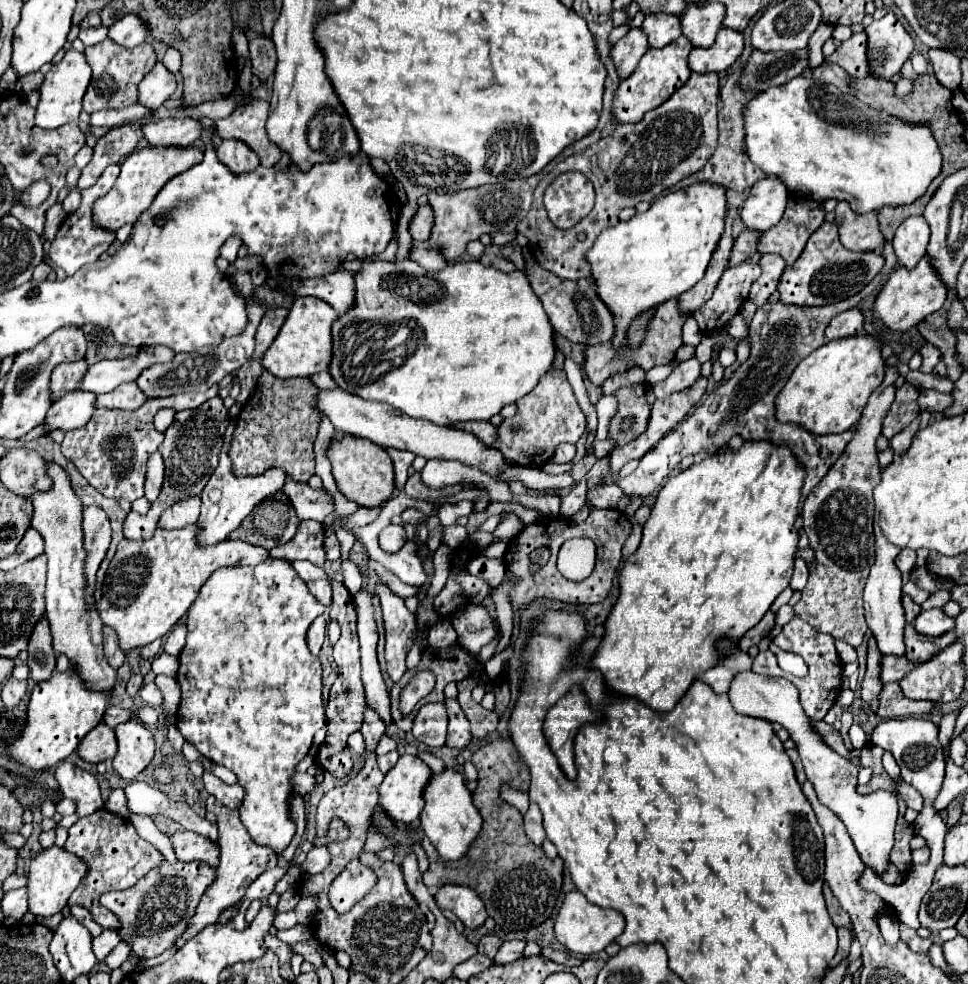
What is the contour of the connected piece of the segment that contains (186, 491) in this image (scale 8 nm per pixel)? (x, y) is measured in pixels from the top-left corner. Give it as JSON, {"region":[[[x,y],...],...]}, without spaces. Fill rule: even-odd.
{"region":[[[213,397],[205,401],[197,411],[181,411],[175,415],[173,425],[165,431],[165,439],[159,447],[159,453],[165,461],[165,481],[161,495],[151,503],[151,509],[145,515],[131,511],[125,519],[125,537],[127,539],[149,539],[155,531],[155,523],[159,515],[185,497],[195,497],[203,491],[209,481],[209,475],[217,467],[217,457],[223,445],[223,435],[229,425],[227,409],[221,397]]]}

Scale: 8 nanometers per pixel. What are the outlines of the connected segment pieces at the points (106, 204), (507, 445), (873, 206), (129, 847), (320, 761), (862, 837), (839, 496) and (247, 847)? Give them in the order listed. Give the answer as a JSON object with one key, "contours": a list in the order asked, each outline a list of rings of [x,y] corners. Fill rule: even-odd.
{"contours":[[[[143,147],[141,151],[131,153],[123,161],[121,177],[117,177],[109,195],[103,195],[93,203],[93,225],[107,231],[117,231],[125,223],[135,223],[169,179],[201,161],[203,153],[197,147]]],[[[551,367],[529,395],[517,399],[517,413],[511,419],[503,419],[503,423],[497,427],[497,441],[491,447],[501,451],[509,465],[539,469],[537,465],[545,465],[553,457],[559,443],[577,443],[583,431],[585,413],[577,405],[565,371]],[[511,427],[519,429],[513,431]]],[[[795,77],[781,87],[759,93],[745,109],[745,131],[747,155],[759,169],[779,177],[791,193],[807,195],[815,201],[847,201],[857,215],[913,203],[925,195],[931,181],[941,173],[943,163],[939,145],[927,123],[909,123],[871,109],[835,85],[817,83],[811,77]]],[[[107,809],[95,811],[93,815],[79,819],[69,829],[65,849],[87,863],[87,875],[81,885],[73,891],[69,905],[85,905],[91,911],[93,921],[99,923],[103,929],[117,929],[117,917],[109,909],[101,907],[99,895],[113,889],[133,887],[141,879],[141,875],[145,875],[145,871],[157,867],[157,863],[163,861],[163,855],[151,843],[139,837],[125,817],[113,815]]],[[[333,581],[333,601],[329,607],[331,619],[335,619],[341,625],[341,637],[333,645],[333,659],[339,667],[339,675],[335,683],[331,685],[329,691],[329,701],[325,707],[325,717],[327,717],[327,737],[325,743],[317,749],[317,765],[329,771],[333,777],[343,779],[351,773],[353,769],[352,754],[347,749],[347,737],[353,731],[361,729],[363,723],[363,709],[365,709],[365,689],[361,681],[361,667],[359,667],[359,641],[357,641],[357,613],[355,613],[355,603],[351,593],[343,583]]],[[[745,671],[745,673],[739,673],[735,675],[733,683],[731,683],[731,689],[729,689],[729,699],[731,699],[731,705],[741,713],[741,715],[749,715],[749,717],[759,717],[759,719],[767,719],[769,723],[779,723],[781,727],[785,727],[789,731],[789,737],[793,739],[795,743],[795,749],[803,761],[803,767],[805,767],[805,775],[807,779],[813,783],[813,789],[817,793],[817,799],[827,805],[841,821],[843,825],[847,827],[849,831],[849,837],[861,857],[861,861],[877,875],[881,877],[887,867],[889,867],[889,853],[891,853],[891,847],[893,847],[893,833],[895,833],[895,823],[897,823],[897,797],[891,793],[891,791],[873,791],[869,795],[859,795],[855,791],[857,787],[857,765],[851,763],[849,759],[837,755],[831,747],[827,747],[827,743],[821,739],[821,735],[813,729],[813,721],[805,715],[801,703],[799,703],[799,691],[795,689],[793,683],[789,683],[787,679],[783,677],[763,677],[763,675],[757,675],[757,673],[751,673],[751,671]]],[[[887,367],[883,383],[871,393],[863,409],[853,439],[847,443],[843,455],[827,471],[819,485],[807,495],[799,515],[809,537],[809,547],[815,553],[815,561],[809,563],[809,581],[801,591],[801,601],[793,607],[793,611],[819,631],[833,635],[855,649],[863,643],[867,631],[863,617],[863,587],[869,569],[875,563],[873,487],[879,483],[881,473],[875,439],[881,433],[885,411],[889,411],[889,403],[893,403],[897,377],[897,369]]],[[[209,795],[209,799],[207,799],[207,811],[213,811],[217,815],[217,825],[219,825],[219,851],[221,853],[219,853],[219,865],[217,865],[217,879],[211,883],[209,891],[205,891],[205,895],[201,897],[195,915],[189,919],[189,925],[187,925],[185,933],[175,941],[175,947],[181,947],[185,941],[189,941],[193,935],[197,935],[203,927],[219,923],[221,913],[227,907],[233,907],[233,905],[241,903],[247,887],[263,871],[267,871],[269,865],[277,863],[277,853],[273,853],[269,847],[257,845],[251,839],[251,835],[245,831],[245,825],[241,823],[237,809],[229,809],[219,799],[215,799],[213,795]]]]}

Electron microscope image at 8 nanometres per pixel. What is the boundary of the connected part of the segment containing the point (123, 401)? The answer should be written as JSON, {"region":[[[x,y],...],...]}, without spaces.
{"region":[[[125,383],[125,385],[119,385],[111,393],[97,395],[95,397],[95,407],[133,411],[133,409],[139,409],[145,401],[147,401],[147,397],[139,391],[139,387],[135,383]]]}

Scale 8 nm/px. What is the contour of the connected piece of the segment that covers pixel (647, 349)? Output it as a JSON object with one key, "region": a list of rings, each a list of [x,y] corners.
{"region":[[[677,301],[663,303],[657,307],[653,319],[647,325],[647,333],[639,347],[629,351],[631,365],[649,371],[655,365],[665,365],[675,359],[677,349],[683,345],[681,329],[689,315],[681,313]]]}

